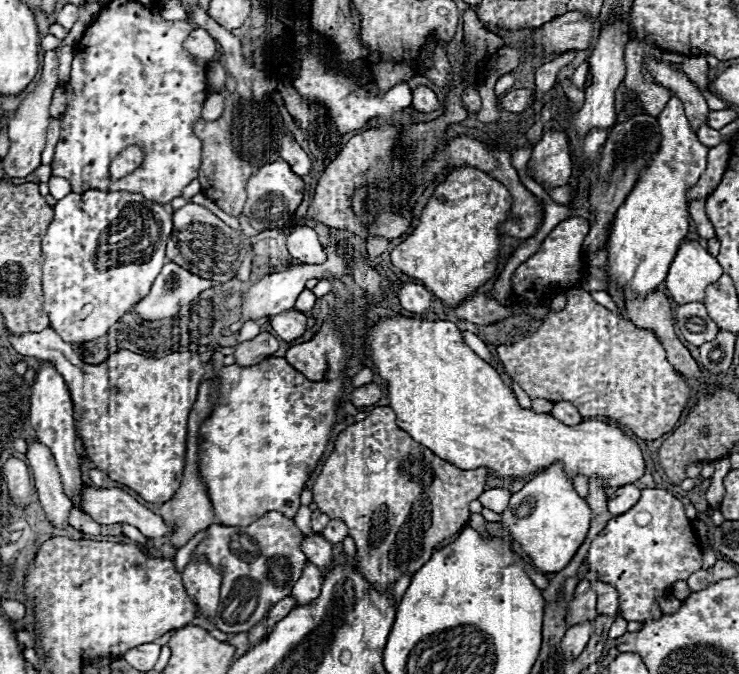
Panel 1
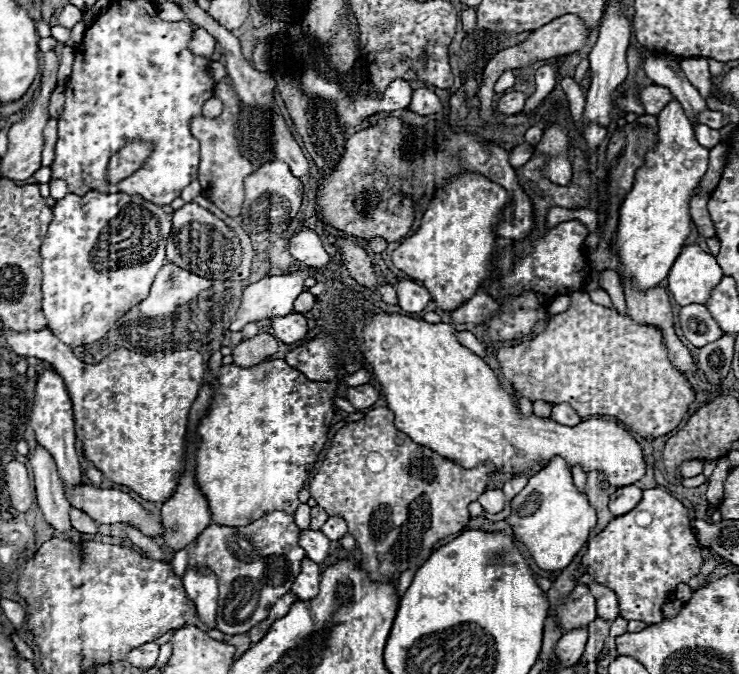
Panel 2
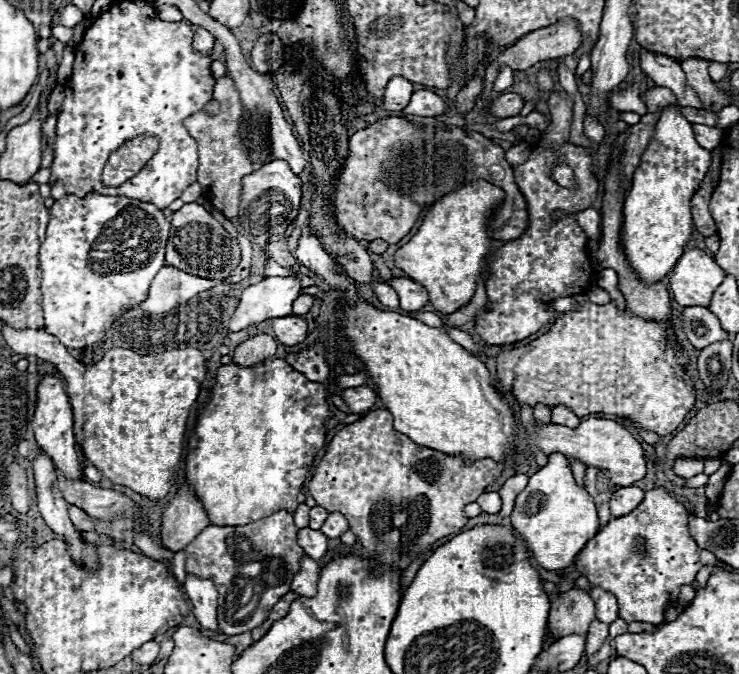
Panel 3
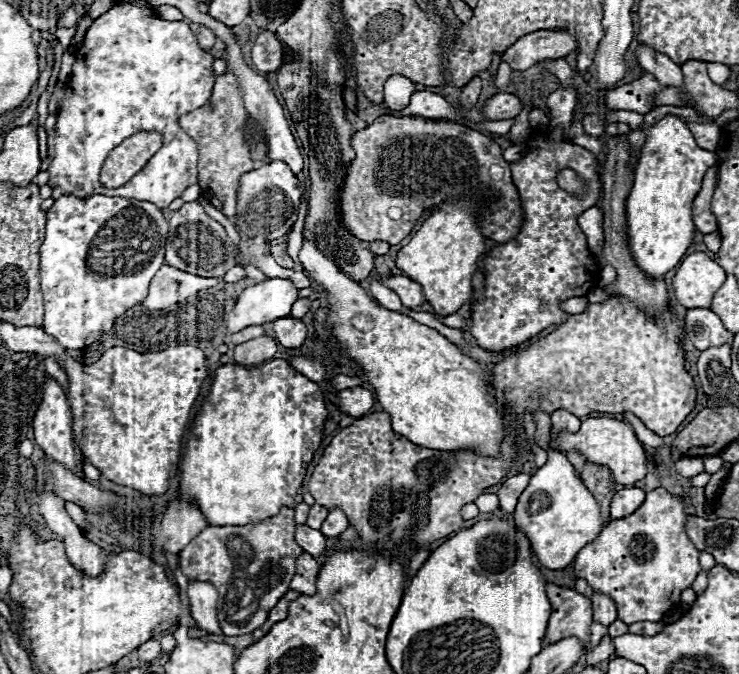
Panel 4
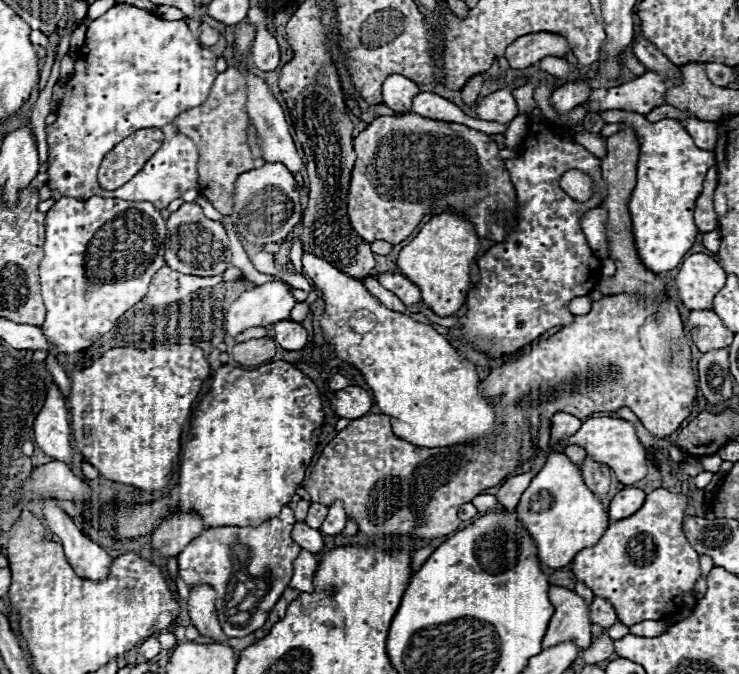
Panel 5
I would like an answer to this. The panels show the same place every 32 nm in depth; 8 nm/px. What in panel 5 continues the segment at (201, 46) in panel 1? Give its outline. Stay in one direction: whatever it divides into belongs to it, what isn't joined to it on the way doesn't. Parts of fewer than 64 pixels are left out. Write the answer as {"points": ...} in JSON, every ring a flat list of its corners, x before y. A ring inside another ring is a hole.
{"points":[[202,22,200,28,198,28,198,40,200,40,202,46,212,46,220,40,220,32,216,28,208,26,206,22]]}

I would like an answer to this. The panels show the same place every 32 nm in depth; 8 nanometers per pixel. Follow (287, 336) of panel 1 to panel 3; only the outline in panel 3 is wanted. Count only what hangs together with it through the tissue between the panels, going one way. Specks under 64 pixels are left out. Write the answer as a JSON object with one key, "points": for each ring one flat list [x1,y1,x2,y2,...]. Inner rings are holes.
{"points":[[284,316,284,318,274,318,274,334,278,342,284,346,298,346,306,338,306,322,300,316]]}

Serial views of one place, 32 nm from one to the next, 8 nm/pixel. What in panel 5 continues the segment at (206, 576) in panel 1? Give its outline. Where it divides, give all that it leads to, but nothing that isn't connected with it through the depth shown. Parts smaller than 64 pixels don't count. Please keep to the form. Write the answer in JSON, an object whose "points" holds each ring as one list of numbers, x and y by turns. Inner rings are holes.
{"points":[[198,586,190,590,188,614,192,618,192,624,198,628,200,636,212,638,214,642,226,642,228,636,220,628,214,602,216,602,216,592,210,586]]}

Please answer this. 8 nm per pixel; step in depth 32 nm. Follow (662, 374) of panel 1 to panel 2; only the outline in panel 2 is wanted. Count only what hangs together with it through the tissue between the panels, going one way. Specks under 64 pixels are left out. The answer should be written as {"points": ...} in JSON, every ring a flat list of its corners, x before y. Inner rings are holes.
{"points":[[572,292,572,304,566,312,552,316,546,328,528,338,518,340,514,346,502,346,498,350,500,380,504,388,512,388,514,394,528,398,530,402,544,400,548,404,568,402,582,418,594,414,616,416,622,424,638,432,640,436,664,436,670,434,688,412,694,402,694,390,688,378,670,362,662,334,656,326,640,324,628,314,618,314,616,308,598,306,586,292]]}

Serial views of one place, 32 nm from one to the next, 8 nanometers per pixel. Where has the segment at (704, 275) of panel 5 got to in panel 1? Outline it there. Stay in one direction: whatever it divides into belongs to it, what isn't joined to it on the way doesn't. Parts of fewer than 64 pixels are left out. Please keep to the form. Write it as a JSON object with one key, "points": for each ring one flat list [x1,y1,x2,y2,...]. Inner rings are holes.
{"points":[[696,240,684,242,668,270,666,288,668,294,678,302,702,302,706,288,722,276,718,260,708,254]]}

